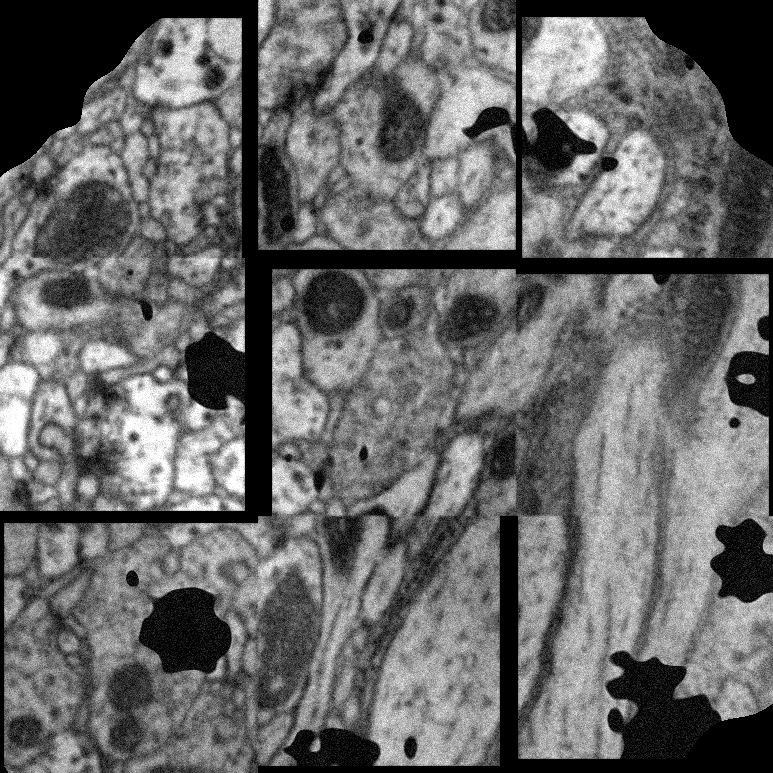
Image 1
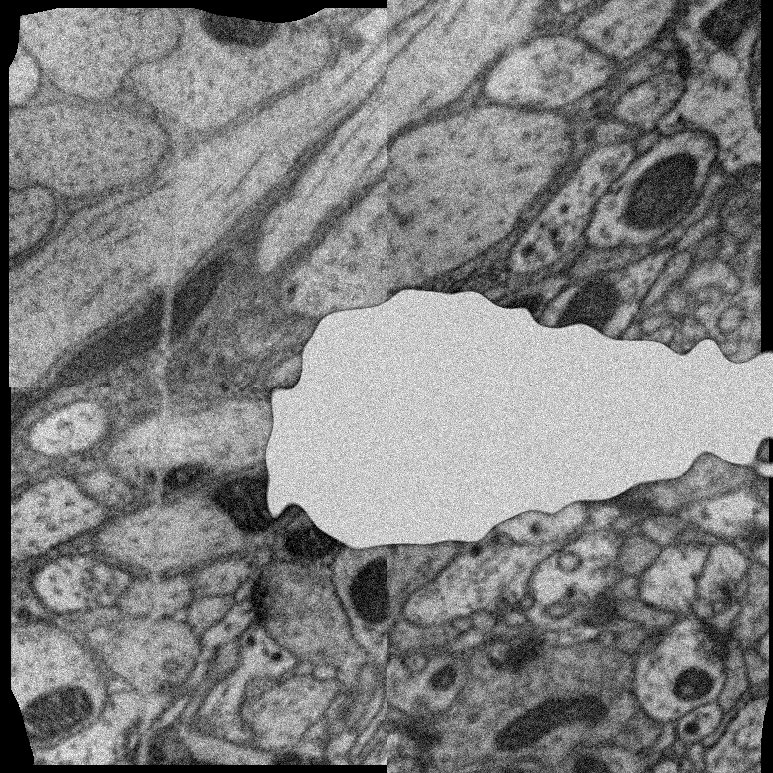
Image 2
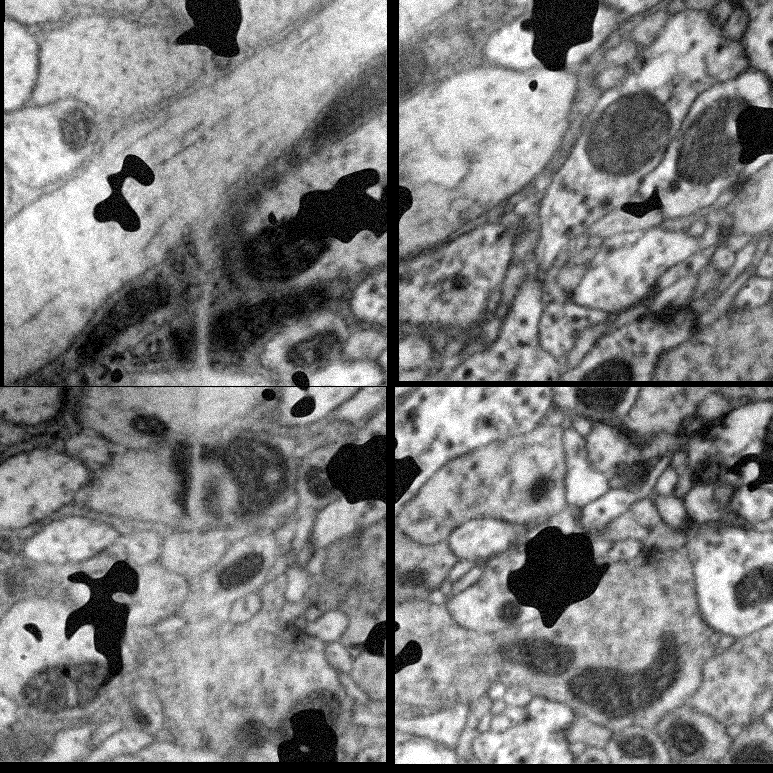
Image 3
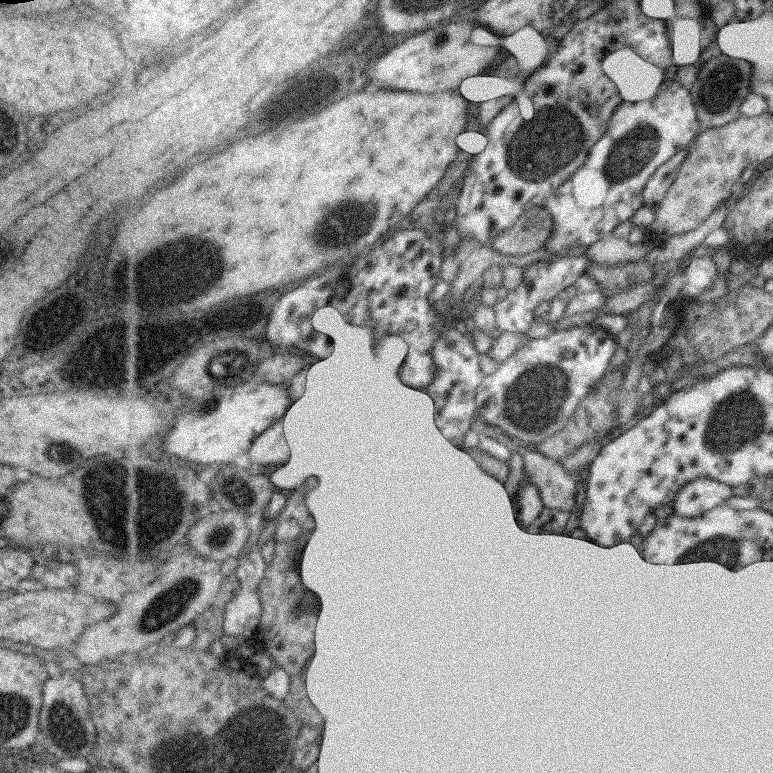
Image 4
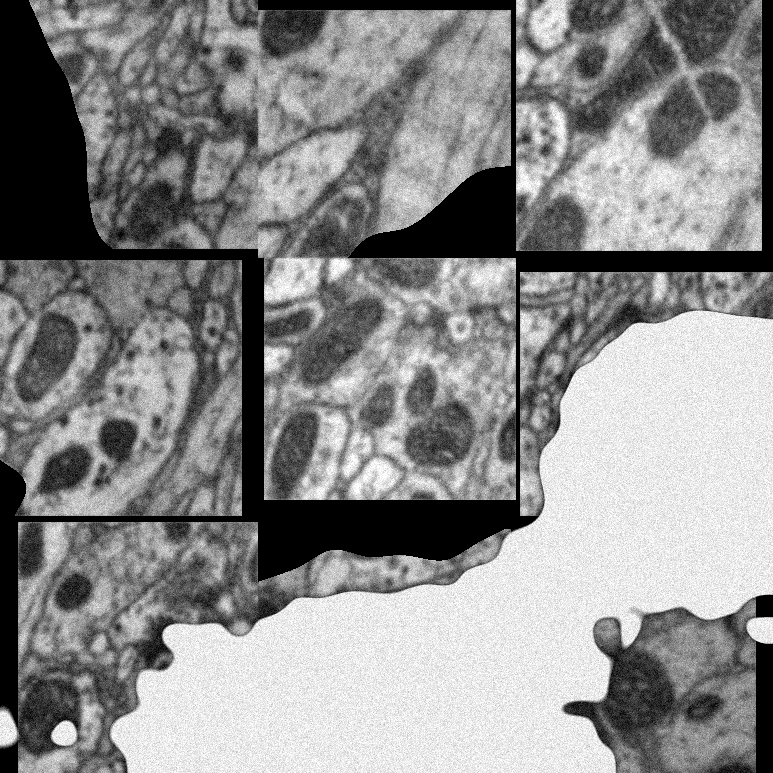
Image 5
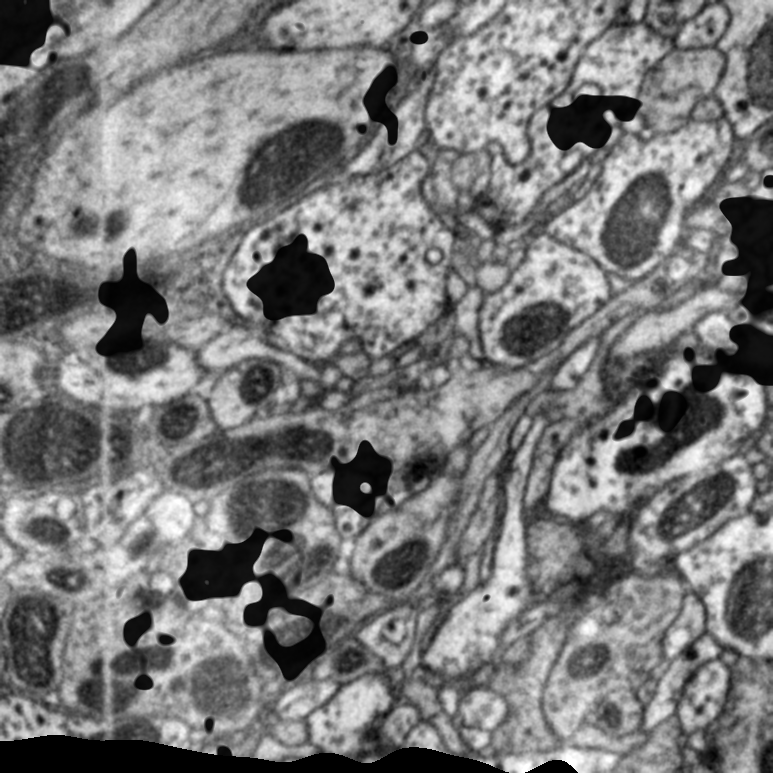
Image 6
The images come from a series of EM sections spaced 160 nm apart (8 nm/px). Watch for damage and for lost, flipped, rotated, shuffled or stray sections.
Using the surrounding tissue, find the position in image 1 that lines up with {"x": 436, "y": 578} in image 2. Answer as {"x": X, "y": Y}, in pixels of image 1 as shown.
{"x": 297, "y": 365}

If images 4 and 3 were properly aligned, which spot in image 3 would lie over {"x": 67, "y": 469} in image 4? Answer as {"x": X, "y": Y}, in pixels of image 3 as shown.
{"x": 132, "y": 442}

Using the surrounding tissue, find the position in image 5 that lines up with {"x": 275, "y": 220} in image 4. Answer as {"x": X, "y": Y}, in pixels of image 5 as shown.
{"x": 601, "y": 223}

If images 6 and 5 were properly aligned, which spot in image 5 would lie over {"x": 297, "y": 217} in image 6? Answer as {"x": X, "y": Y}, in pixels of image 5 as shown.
{"x": 530, "y": 194}

